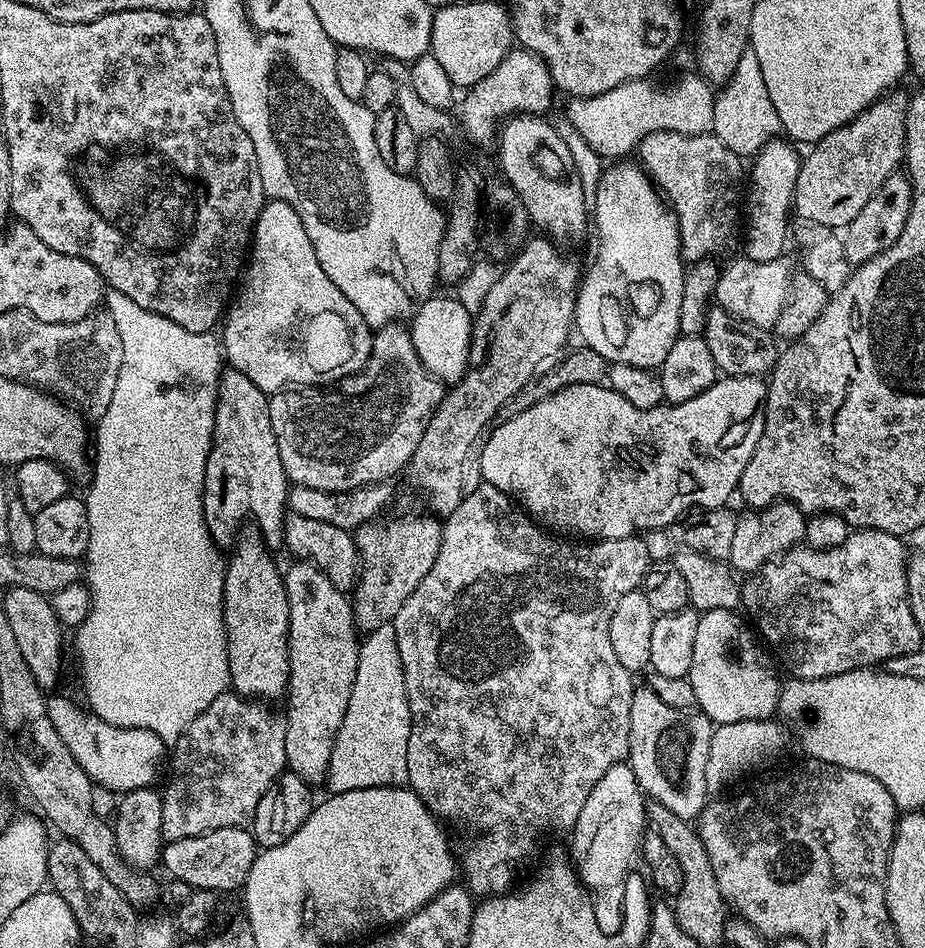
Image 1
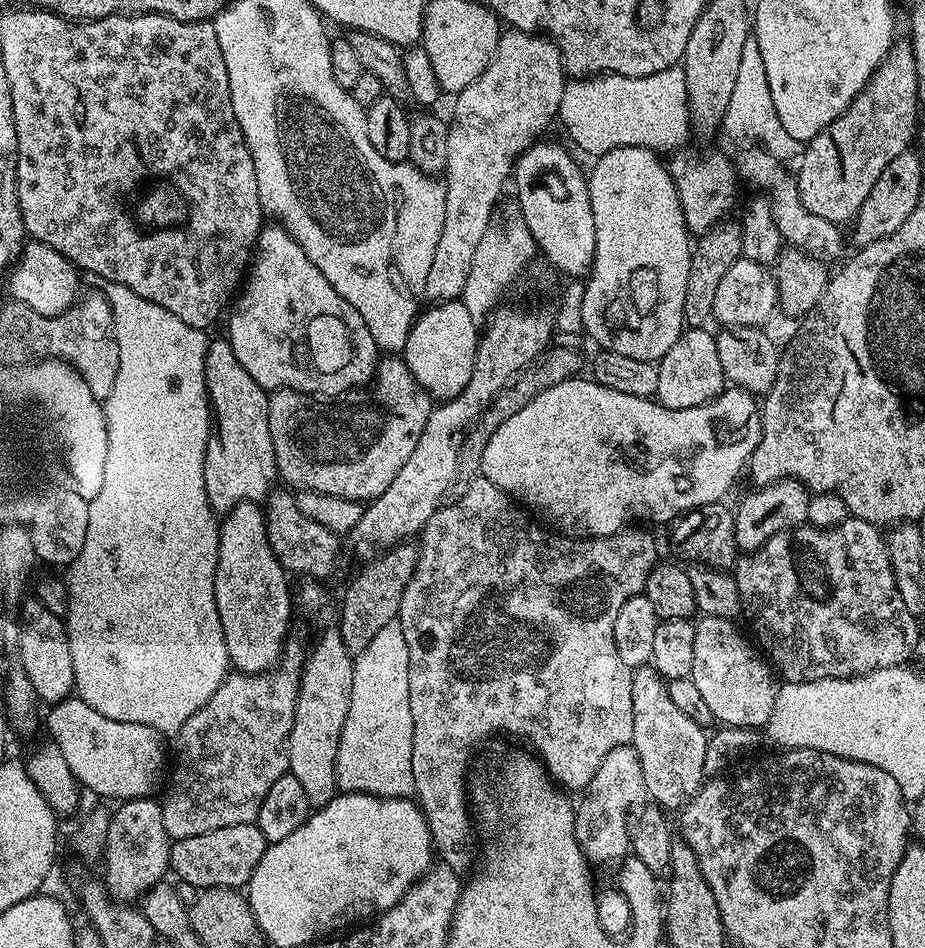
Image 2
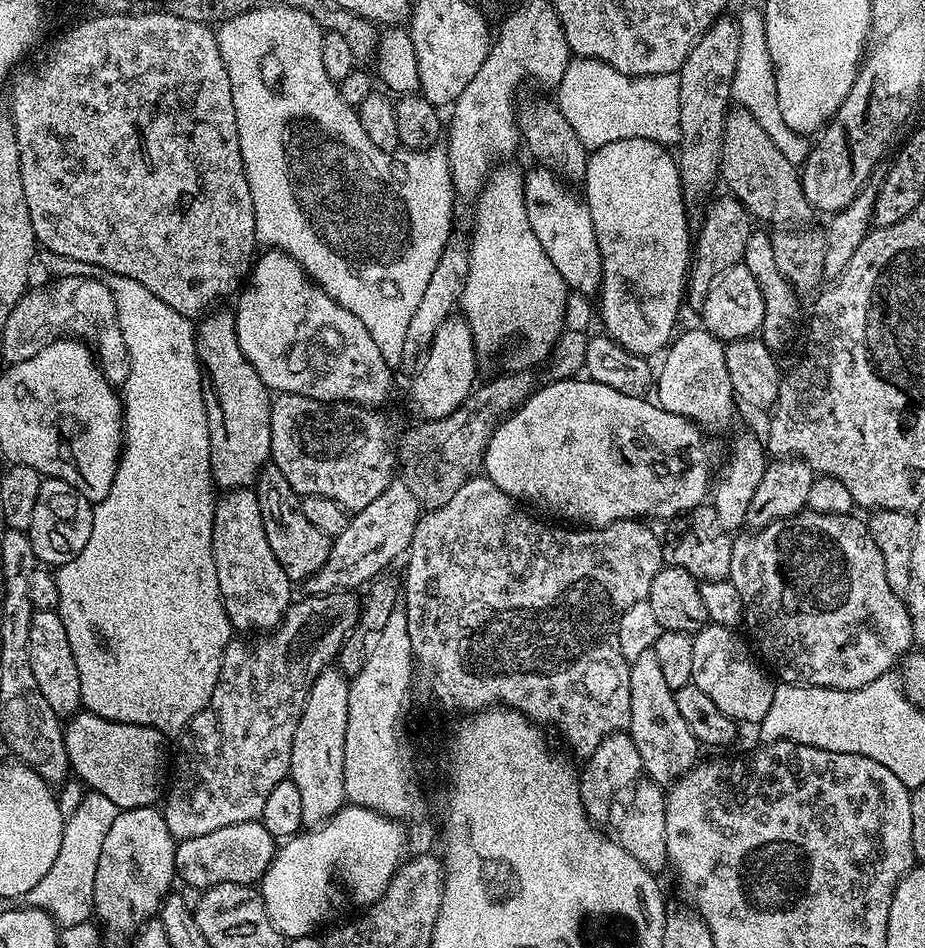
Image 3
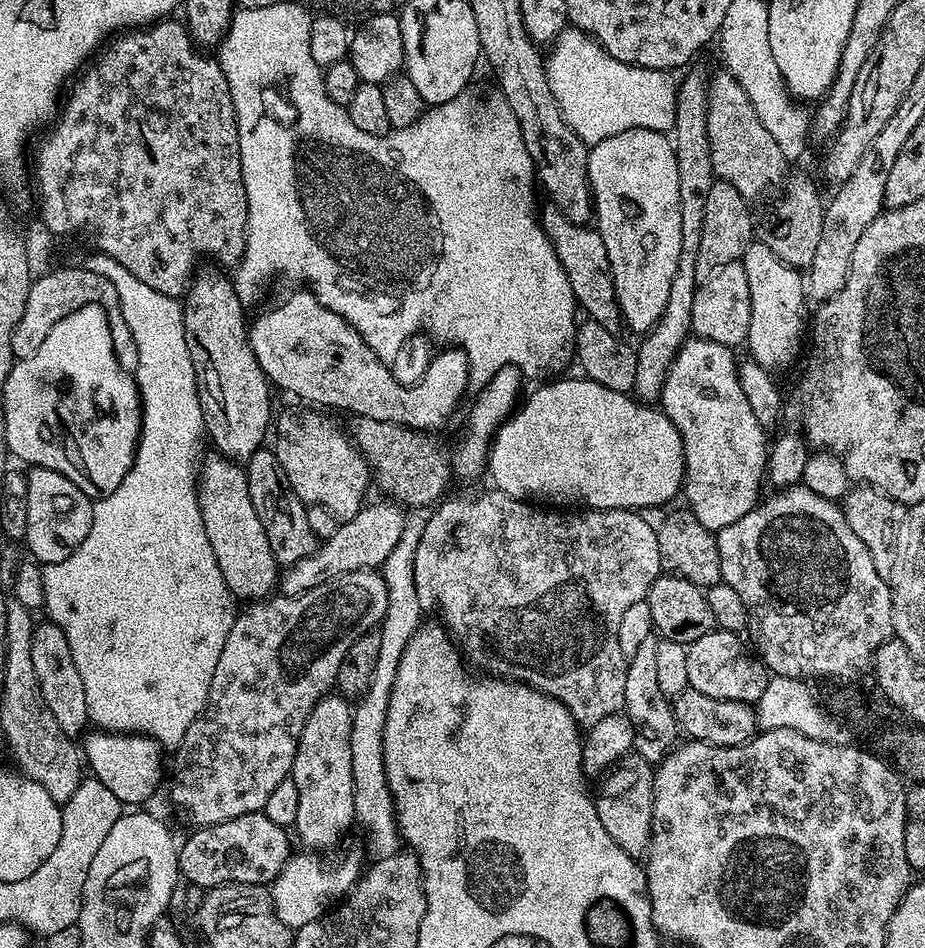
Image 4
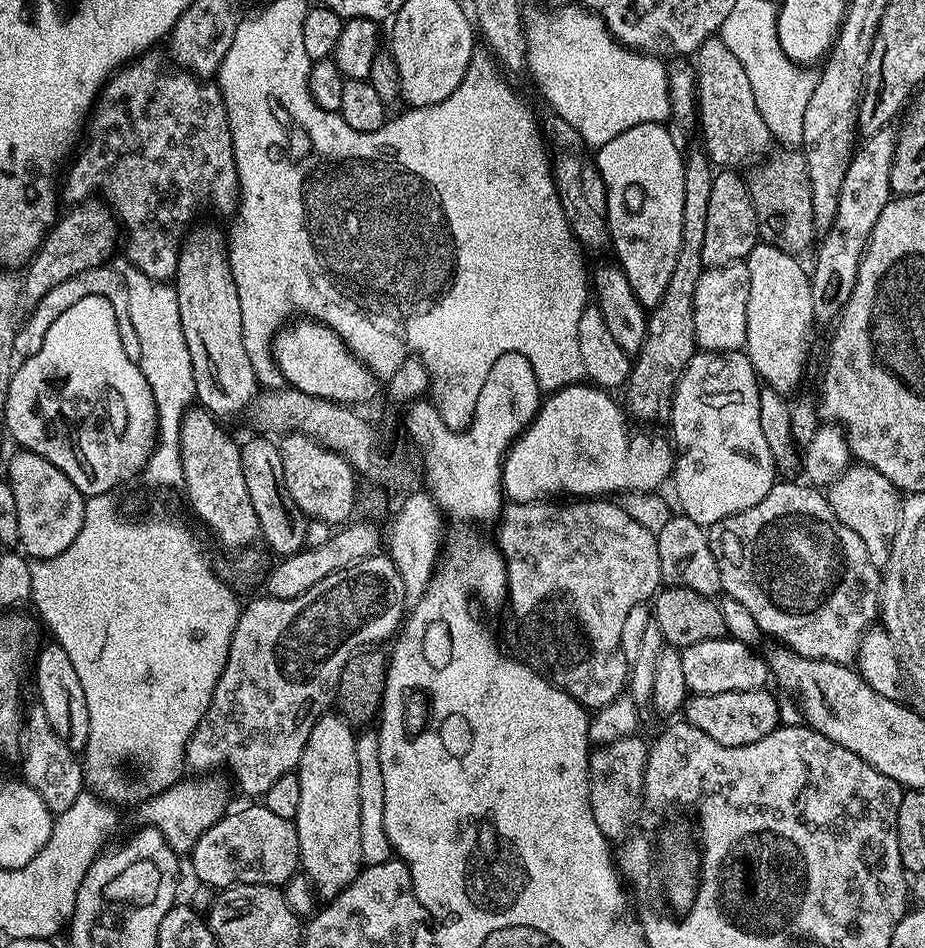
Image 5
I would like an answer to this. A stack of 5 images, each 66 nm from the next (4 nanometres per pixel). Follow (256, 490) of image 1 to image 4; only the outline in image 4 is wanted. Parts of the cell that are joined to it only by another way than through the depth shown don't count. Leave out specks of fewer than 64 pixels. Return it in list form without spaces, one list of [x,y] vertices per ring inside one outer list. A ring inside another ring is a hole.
[[[204,266],[197,271],[193,281],[188,286],[188,291],[182,300],[182,307],[184,309],[184,329],[186,330],[186,346],[190,350],[190,358],[194,362],[194,374],[196,375],[196,385],[200,391],[200,405],[204,411],[204,427],[206,429],[207,439],[212,439],[212,444],[219,455],[237,462],[246,462],[255,452],[261,451],[262,445],[260,444],[264,440],[264,435],[269,435],[270,425],[274,420],[274,411],[272,412],[272,400],[268,397],[268,391],[270,391],[270,385],[268,383],[268,376],[262,370],[262,366],[258,366],[258,358],[254,358],[254,350],[250,346],[248,341],[249,323],[244,322],[244,308],[246,308],[245,301],[238,298],[236,293],[235,283],[231,279],[228,280],[223,276],[225,273],[216,266]]]

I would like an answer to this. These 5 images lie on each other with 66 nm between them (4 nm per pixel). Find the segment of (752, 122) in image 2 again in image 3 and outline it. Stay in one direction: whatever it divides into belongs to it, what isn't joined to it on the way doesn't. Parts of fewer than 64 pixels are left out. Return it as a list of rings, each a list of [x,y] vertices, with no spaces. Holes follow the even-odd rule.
[[[759,7],[748,8],[741,16],[735,17],[738,34],[738,68],[734,70],[732,83],[732,100],[741,108],[745,108],[754,118],[754,122],[766,130],[775,146],[778,146],[783,157],[794,165],[802,166],[807,161],[810,140],[807,135],[795,132],[782,118],[782,110],[778,110],[778,86],[774,66],[770,62],[770,50],[766,50],[766,30],[764,14]]]

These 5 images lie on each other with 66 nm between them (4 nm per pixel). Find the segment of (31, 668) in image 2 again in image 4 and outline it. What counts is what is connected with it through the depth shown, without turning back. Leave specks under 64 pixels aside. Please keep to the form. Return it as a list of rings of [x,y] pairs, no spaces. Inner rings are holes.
[[[37,623],[32,630],[34,674],[38,674],[42,698],[46,698],[46,706],[50,706],[58,726],[62,726],[62,734],[73,738],[83,737],[86,732],[84,727],[88,728],[90,721],[86,690],[82,690],[82,674],[78,674],[78,666],[74,666],[74,654],[70,654],[70,642],[66,642],[66,634],[56,624],[43,623]]]

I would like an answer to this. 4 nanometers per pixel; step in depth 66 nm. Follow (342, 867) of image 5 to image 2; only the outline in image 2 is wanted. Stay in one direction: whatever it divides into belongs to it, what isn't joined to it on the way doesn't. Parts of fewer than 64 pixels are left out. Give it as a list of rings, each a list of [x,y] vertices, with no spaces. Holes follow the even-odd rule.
[[[332,630],[322,633],[320,641],[310,648],[304,668],[300,671],[294,726],[290,726],[288,739],[288,770],[291,776],[298,778],[312,806],[329,804],[338,794],[338,744],[342,738],[342,726],[346,722],[346,710],[350,710],[350,686],[354,682],[353,659],[339,631]]]

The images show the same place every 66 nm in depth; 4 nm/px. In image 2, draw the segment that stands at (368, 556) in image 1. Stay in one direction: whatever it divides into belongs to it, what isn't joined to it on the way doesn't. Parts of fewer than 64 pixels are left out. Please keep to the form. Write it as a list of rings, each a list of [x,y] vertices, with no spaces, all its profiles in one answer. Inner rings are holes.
[[[401,542],[387,550],[381,551],[377,560],[372,560],[352,581],[344,592],[344,605],[340,608],[340,625],[338,631],[342,642],[348,647],[352,657],[358,657],[382,626],[393,623],[399,617],[402,606],[402,594],[416,569],[418,548],[415,543]]]

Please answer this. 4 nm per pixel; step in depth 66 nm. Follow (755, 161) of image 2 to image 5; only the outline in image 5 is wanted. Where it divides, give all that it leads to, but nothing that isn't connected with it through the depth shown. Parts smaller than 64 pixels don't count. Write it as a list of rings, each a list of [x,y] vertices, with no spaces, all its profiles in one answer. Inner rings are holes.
[[[719,35],[709,37],[702,42],[700,49],[694,54],[694,67],[696,69],[696,103],[698,105],[698,125],[702,130],[703,151],[708,159],[718,168],[738,168],[748,159],[752,162],[763,157],[772,144],[769,127],[762,122],[762,114],[758,114],[758,106],[754,103],[754,90],[750,86],[750,78],[742,62],[734,58],[722,42]]]

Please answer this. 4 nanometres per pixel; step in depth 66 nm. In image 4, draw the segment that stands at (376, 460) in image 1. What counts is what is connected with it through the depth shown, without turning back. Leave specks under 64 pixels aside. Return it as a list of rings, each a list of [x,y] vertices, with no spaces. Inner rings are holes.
[[[308,410],[312,412],[284,412],[275,417],[274,436],[276,432],[276,461],[286,470],[286,482],[294,490],[294,494],[306,506],[322,506],[334,514],[337,521],[343,522],[354,518],[366,503],[364,495],[370,488],[370,469],[368,463],[364,461],[364,456],[360,449],[352,443],[349,433],[344,432],[331,420],[331,415],[320,410]]]

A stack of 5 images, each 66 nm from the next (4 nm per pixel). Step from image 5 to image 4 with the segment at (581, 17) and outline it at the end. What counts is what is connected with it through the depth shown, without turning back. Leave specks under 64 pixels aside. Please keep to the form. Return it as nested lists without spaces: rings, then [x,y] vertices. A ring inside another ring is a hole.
[[[571,26],[565,27],[560,33],[552,50],[552,57],[549,55],[546,60],[550,90],[558,102],[560,113],[585,144],[594,145],[602,138],[622,134],[622,130],[631,128],[659,128],[665,134],[675,129],[678,84],[675,79],[672,81],[671,71],[662,68],[639,68],[633,64],[618,62],[618,58],[610,55],[598,41]]]

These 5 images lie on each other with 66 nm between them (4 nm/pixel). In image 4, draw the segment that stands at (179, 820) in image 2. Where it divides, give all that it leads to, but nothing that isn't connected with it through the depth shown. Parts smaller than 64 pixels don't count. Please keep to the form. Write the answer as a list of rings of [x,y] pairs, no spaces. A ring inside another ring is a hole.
[[[363,568],[336,576],[333,580],[314,586],[314,590],[306,590],[306,594],[301,596],[276,594],[263,602],[249,603],[245,608],[248,609],[245,612],[243,609],[237,615],[234,626],[230,626],[230,634],[226,634],[226,646],[222,646],[222,654],[218,654],[218,666],[214,666],[214,678],[210,678],[210,694],[206,698],[206,706],[200,711],[198,718],[190,722],[190,730],[186,730],[182,742],[174,749],[176,765],[172,768],[172,800],[184,811],[185,818],[192,823],[192,826],[211,828],[214,824],[221,824],[230,818],[238,818],[242,814],[264,811],[266,801],[270,799],[270,794],[274,794],[278,782],[291,777],[292,763],[294,754],[298,750],[298,738],[302,734],[302,726],[306,726],[306,718],[310,718],[312,707],[323,696],[333,691],[338,666],[342,666],[342,658],[346,658],[346,650],[350,650],[350,646],[354,646],[358,638],[379,629],[384,620],[384,615],[388,612],[388,584],[379,571]]]

